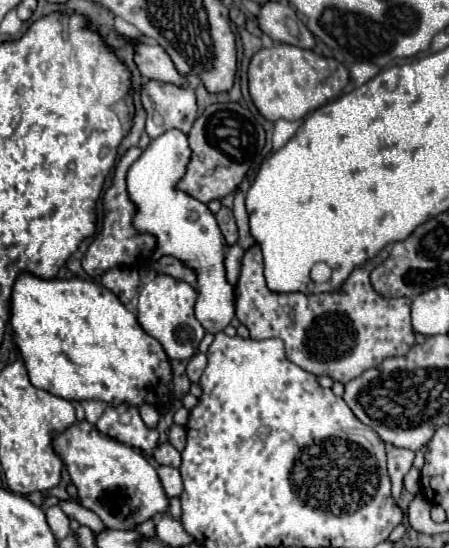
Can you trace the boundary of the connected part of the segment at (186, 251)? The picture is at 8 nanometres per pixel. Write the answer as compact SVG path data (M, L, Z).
M170 129L164 135L156 137L148 149L140 155L140 159L128 171L128 193L132 203L136 205L134 225L140 233L150 233L158 239L153 253L154 259L164 255L172 255L184 261L198 273L198 303L196 303L196 319L210 333L222 331L234 317L234 287L226 281L224 275L224 237L220 227L210 213L210 209L196 201L194 197L176 189L176 183L184 177L186 165L190 161L188 137Z

